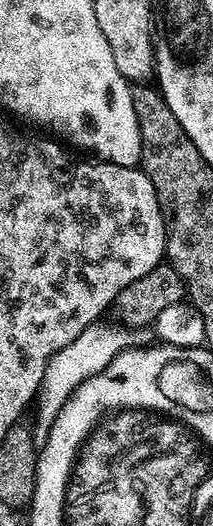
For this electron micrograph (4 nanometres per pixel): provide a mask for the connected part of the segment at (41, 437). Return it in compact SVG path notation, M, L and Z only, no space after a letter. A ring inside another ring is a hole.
M98 322L87 326L87 330L83 330L83 334L79 334L79 338L75 338L75 342L71 342L71 346L65 346L59 354L55 354L51 358L51 362L43 374L39 393L41 410L37 416L39 426L37 425L33 434L33 441L36 442L39 450L45 447L49 437L49 428L55 422L59 410L63 410L63 406L69 401L69 397L73 395L74 390L84 380L90 380L92 376L100 375L104 368L125 349L145 346L150 343L151 332L149 328L127 329L123 326L116 326L117 328L115 328L113 326L107 327L104 324Z

